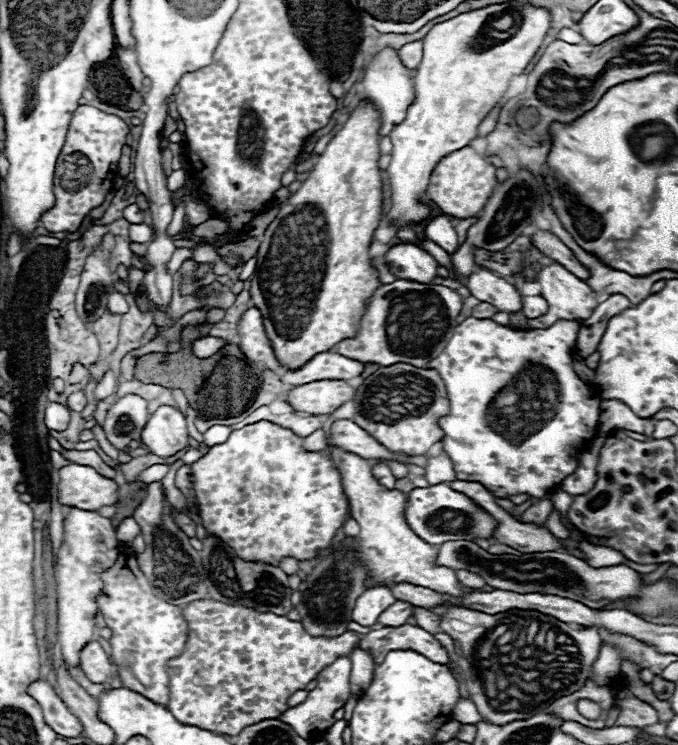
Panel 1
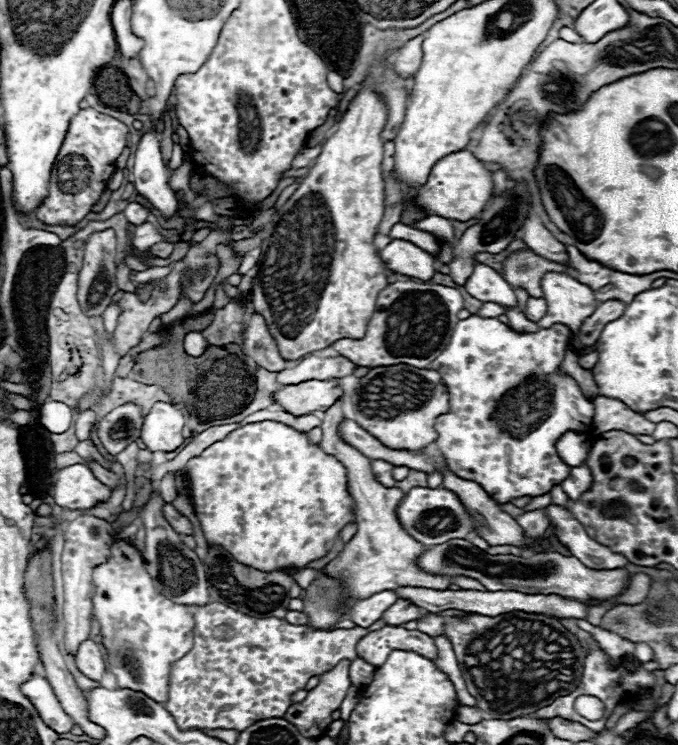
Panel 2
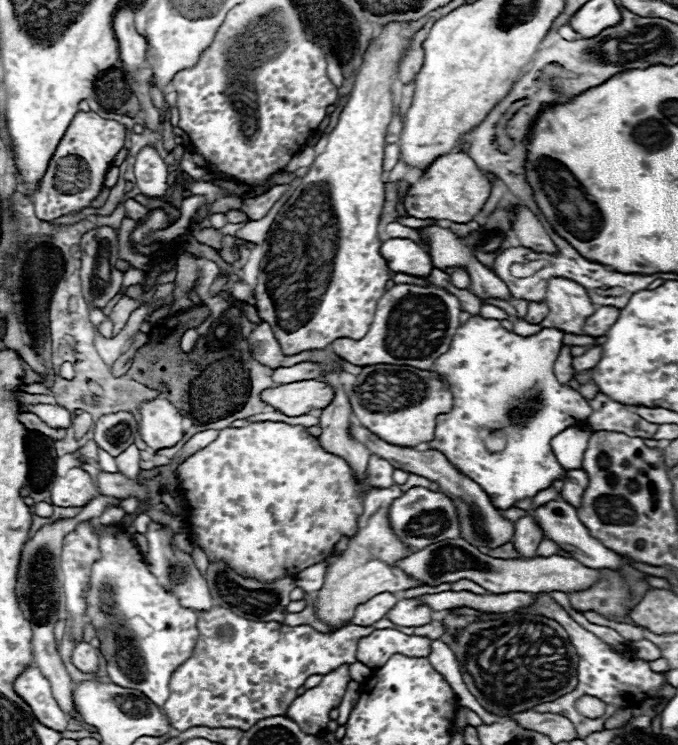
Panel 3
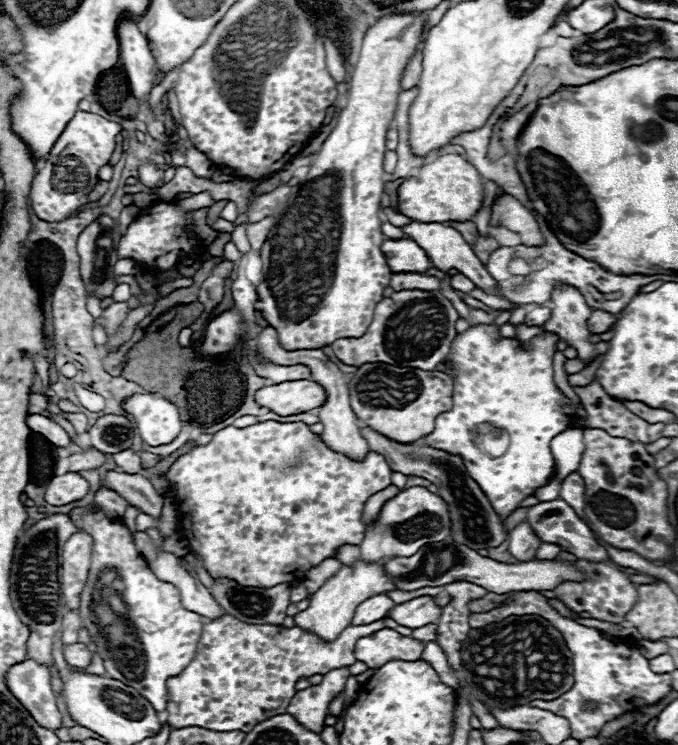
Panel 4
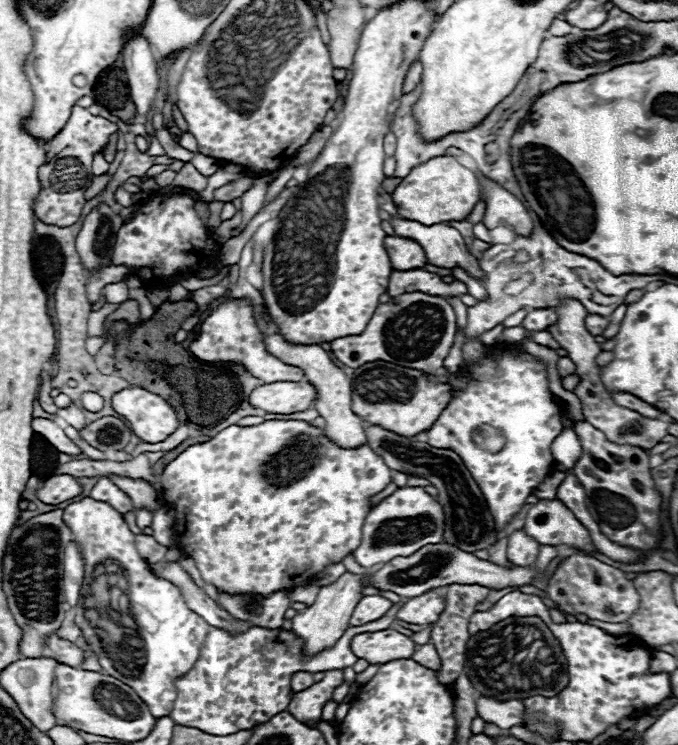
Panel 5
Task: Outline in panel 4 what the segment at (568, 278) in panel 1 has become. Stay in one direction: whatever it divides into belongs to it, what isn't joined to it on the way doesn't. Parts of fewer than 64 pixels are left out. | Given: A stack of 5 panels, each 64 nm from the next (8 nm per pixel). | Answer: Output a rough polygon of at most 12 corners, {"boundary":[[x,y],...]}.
{"boundary":[[562,284],[552,292],[552,316],[544,330],[594,356],[586,320],[592,308],[578,288]]}

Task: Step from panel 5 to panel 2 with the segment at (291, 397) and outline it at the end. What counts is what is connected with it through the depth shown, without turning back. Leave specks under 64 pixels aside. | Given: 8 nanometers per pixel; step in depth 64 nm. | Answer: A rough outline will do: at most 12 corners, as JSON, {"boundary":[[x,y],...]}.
{"boundary":[[336,380],[284,386],[274,402],[294,416],[326,412],[344,390]]}

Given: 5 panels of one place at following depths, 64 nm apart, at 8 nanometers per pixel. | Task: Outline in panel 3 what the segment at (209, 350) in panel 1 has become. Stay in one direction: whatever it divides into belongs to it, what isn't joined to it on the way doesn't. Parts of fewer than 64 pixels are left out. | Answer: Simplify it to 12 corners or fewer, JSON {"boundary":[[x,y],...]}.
{"boundary":[[186,330],[180,346],[184,352],[192,352],[198,342],[198,332]]}

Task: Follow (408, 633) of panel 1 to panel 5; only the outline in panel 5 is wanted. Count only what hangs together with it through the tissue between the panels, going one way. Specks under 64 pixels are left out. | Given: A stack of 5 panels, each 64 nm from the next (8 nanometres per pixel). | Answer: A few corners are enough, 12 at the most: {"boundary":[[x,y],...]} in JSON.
{"boundary":[[388,628],[354,636],[368,664],[412,658],[418,646]]}

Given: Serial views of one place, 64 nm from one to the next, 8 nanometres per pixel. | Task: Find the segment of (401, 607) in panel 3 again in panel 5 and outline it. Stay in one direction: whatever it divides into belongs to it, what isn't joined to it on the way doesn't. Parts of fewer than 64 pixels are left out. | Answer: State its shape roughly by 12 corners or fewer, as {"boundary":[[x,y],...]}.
{"boundary":[[432,590],[410,598],[396,612],[408,624],[436,622],[446,608]]}

